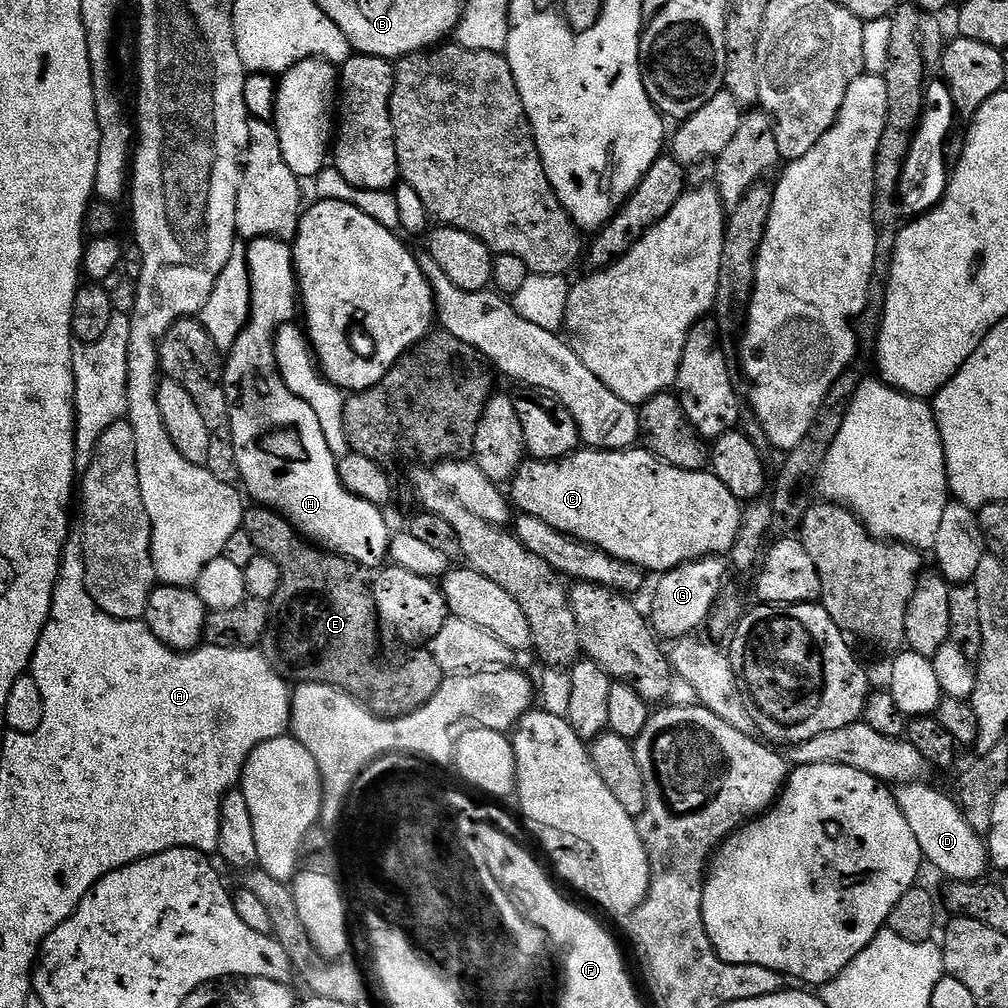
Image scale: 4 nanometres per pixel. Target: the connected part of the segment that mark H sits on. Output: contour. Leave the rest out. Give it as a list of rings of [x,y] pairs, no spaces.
[[[258,236],[255,240],[247,241],[246,247],[246,273],[252,304],[246,313],[248,321],[244,329],[237,334],[232,349],[226,352],[223,361],[228,425],[232,431],[232,449],[236,455],[234,468],[240,471],[244,479],[243,491],[249,497],[252,495],[257,505],[279,512],[301,536],[319,547],[353,560],[361,569],[379,569],[389,559],[390,531],[380,513],[383,511],[377,505],[346,491],[340,481],[338,459],[330,452],[326,434],[322,434],[322,422],[318,422],[318,414],[314,414],[314,410],[310,410],[302,398],[293,394],[291,387],[280,377],[280,369],[276,366],[276,333],[285,324],[293,323],[298,316],[298,285],[296,266],[292,263],[292,244],[277,240],[274,236]]]

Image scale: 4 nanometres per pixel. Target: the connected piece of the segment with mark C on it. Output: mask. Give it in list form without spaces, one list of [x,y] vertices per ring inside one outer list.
[[[643,446],[607,450],[585,447],[560,460],[528,458],[512,477],[511,488],[511,503],[515,507],[517,504],[520,512],[542,518],[554,530],[593,544],[598,550],[648,574],[663,574],[690,560],[703,560],[705,556],[723,557],[731,553],[740,529],[741,501],[711,471],[675,468]]]

